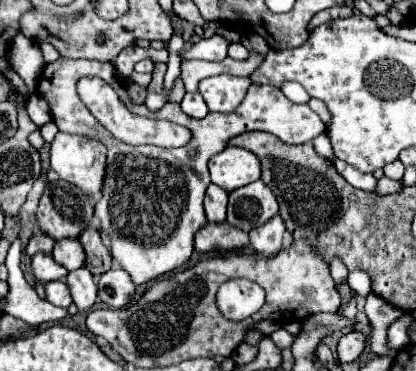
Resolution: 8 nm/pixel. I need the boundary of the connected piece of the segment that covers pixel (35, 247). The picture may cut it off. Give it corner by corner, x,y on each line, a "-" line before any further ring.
36,228
36,230
34,230
34,236
30,238
30,242
28,242
28,246
26,246
26,254
28,254
28,256
34,256
34,254
38,254
38,252
50,254
52,248
54,248
54,242
56,242
56,240
52,240
50,236
46,236
44,232
40,232
40,230

